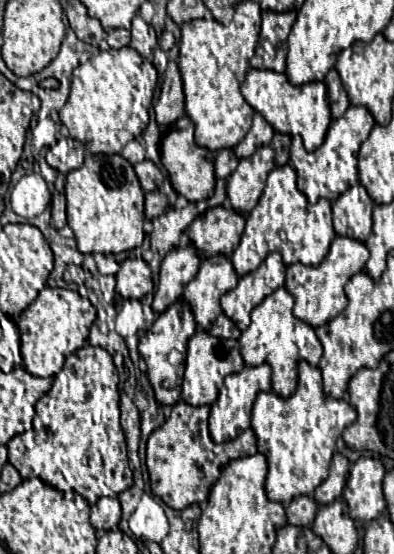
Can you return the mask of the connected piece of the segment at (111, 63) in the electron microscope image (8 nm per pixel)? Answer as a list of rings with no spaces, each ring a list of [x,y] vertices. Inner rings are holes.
[[[121,47],[121,49],[99,51],[87,63],[81,63],[73,71],[69,101],[59,111],[61,123],[69,129],[69,137],[79,139],[89,153],[103,153],[103,155],[121,153],[125,143],[139,137],[149,123],[148,110],[152,105],[155,85],[157,85],[157,69],[153,67],[151,61],[143,59],[135,49]]]

